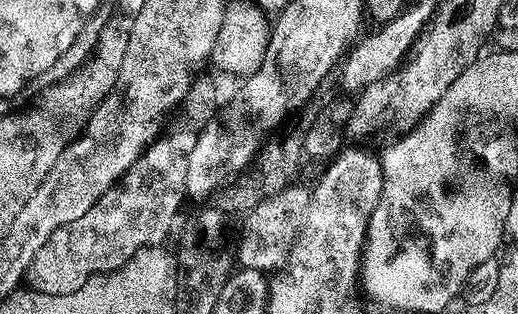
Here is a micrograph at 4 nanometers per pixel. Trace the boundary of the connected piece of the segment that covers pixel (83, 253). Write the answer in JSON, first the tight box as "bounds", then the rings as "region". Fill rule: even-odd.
{"bounds":[25,76,219,295],"region":[[[199,76],[186,92],[184,110],[190,117],[182,121],[182,137],[155,137],[122,180],[87,213],[52,231],[48,243],[36,251],[36,259],[32,259],[26,271],[25,284],[44,295],[72,295],[91,277],[113,273],[140,250],[161,246],[186,197],[186,180],[192,176],[190,156],[198,133],[218,114],[219,108],[217,87],[208,78]]]}

